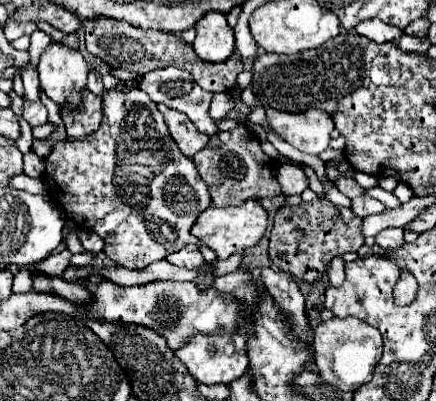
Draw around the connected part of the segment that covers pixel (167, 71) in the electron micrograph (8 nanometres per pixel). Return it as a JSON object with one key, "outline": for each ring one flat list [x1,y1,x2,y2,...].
{"outline":[[168,66,168,68,160,68,160,70,152,70,148,72,142,82,140,82,140,88,150,96,152,102,156,104,166,104,168,108,174,108,178,112,184,112,190,122,194,122,194,126,198,130,202,130,204,134,212,136,218,132,218,124,214,122,214,118,210,116,210,102,212,102,212,92,208,90,202,90,198,86,198,82,194,82,194,78,190,78,190,74,186,74,186,70,182,68,174,68,174,66]]}

